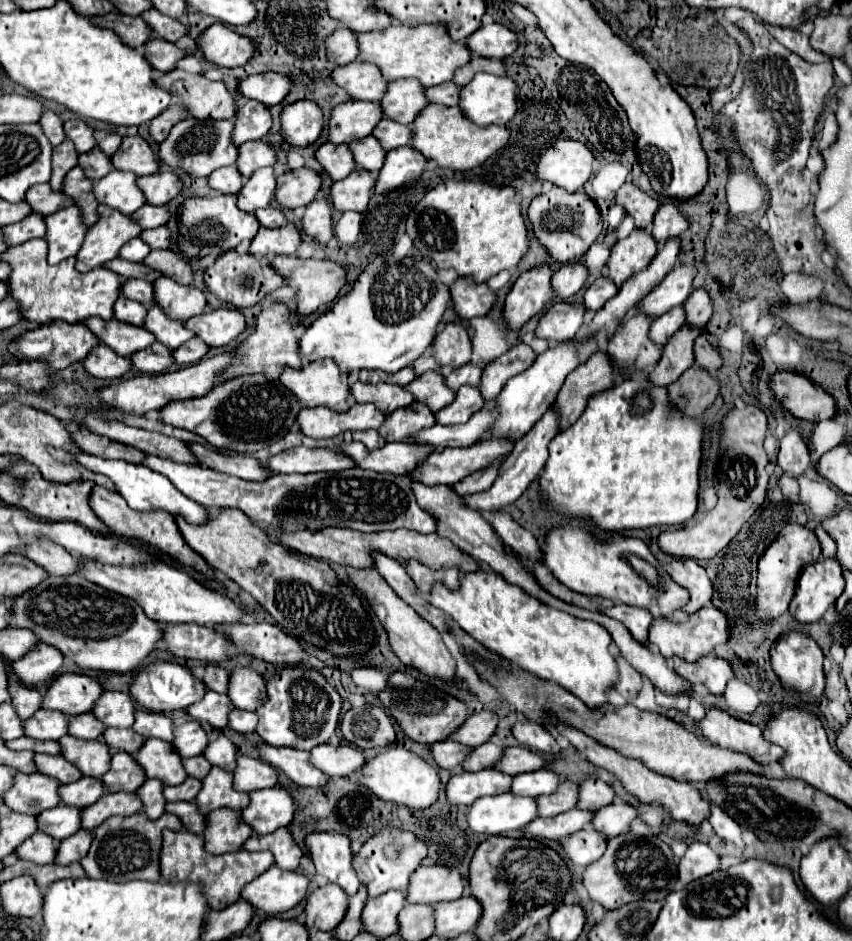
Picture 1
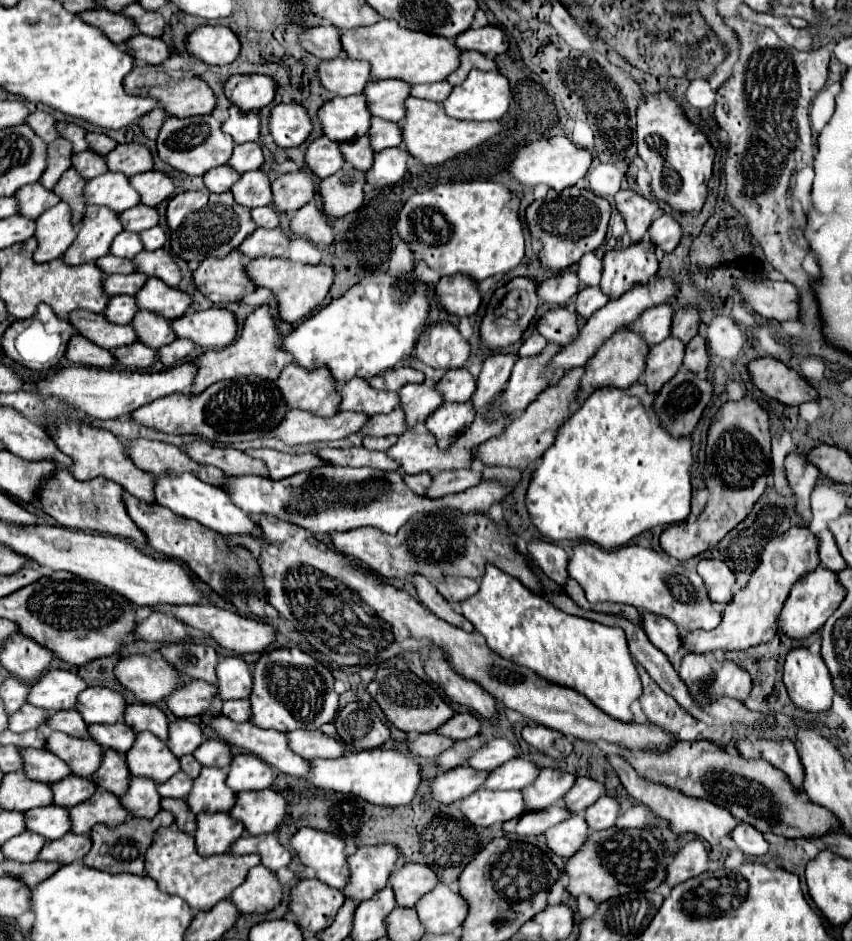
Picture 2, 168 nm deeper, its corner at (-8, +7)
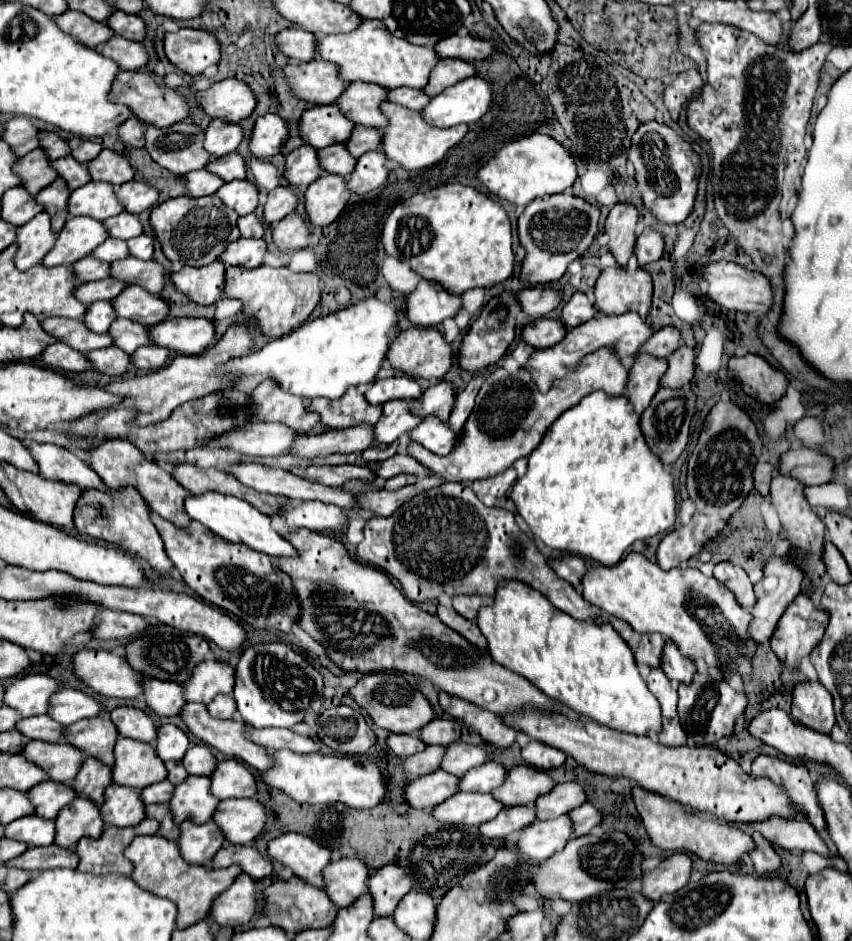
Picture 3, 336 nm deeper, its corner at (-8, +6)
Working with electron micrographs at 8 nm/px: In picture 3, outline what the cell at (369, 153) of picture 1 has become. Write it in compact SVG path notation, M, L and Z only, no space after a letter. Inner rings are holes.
M332 144L324 150L318 150L318 160L322 170L338 176L348 176L356 164L356 158L344 148L344 144Z

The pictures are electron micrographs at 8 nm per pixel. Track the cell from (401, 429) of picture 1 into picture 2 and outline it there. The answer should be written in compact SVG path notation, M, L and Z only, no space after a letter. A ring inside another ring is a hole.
M396 407L392 413L384 413L384 415L372 415L370 421L362 427L360 435L376 435L376 437L386 437L386 435L402 435L404 431L412 431L416 427L422 427L424 423L418 425L410 425L404 417L404 411L400 407Z

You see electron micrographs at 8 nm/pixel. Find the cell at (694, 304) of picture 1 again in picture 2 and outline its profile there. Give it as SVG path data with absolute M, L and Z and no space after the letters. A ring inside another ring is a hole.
M694 305L680 307L674 313L672 335L678 337L678 339L684 339L684 343L688 343L698 333L698 325L700 325L700 311L698 311L698 307L694 307Z

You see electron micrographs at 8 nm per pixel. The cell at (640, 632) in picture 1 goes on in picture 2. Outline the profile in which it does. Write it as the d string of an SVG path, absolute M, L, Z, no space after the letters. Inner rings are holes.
M650 611L642 613L644 619L644 631L648 635L648 639L668 655L668 659L672 661L676 651L680 649L680 635L676 625L670 619L660 619L658 615L652 615Z

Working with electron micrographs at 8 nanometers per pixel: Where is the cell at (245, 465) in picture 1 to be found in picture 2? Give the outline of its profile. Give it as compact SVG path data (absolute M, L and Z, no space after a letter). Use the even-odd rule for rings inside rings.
M250 449L248 455L262 459L266 469L268 469L268 477L270 479L284 479L288 475L296 475L300 471L308 471L314 467L324 465L326 461L320 461L320 457L316 457L314 453L304 453L304 455L288 455L276 449Z

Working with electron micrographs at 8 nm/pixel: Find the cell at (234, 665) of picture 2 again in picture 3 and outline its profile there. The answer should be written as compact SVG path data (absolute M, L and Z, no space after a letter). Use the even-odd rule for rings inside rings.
M204 660L192 672L192 680L180 684L186 702L208 704L216 694L230 694L234 688L234 668L226 662Z

